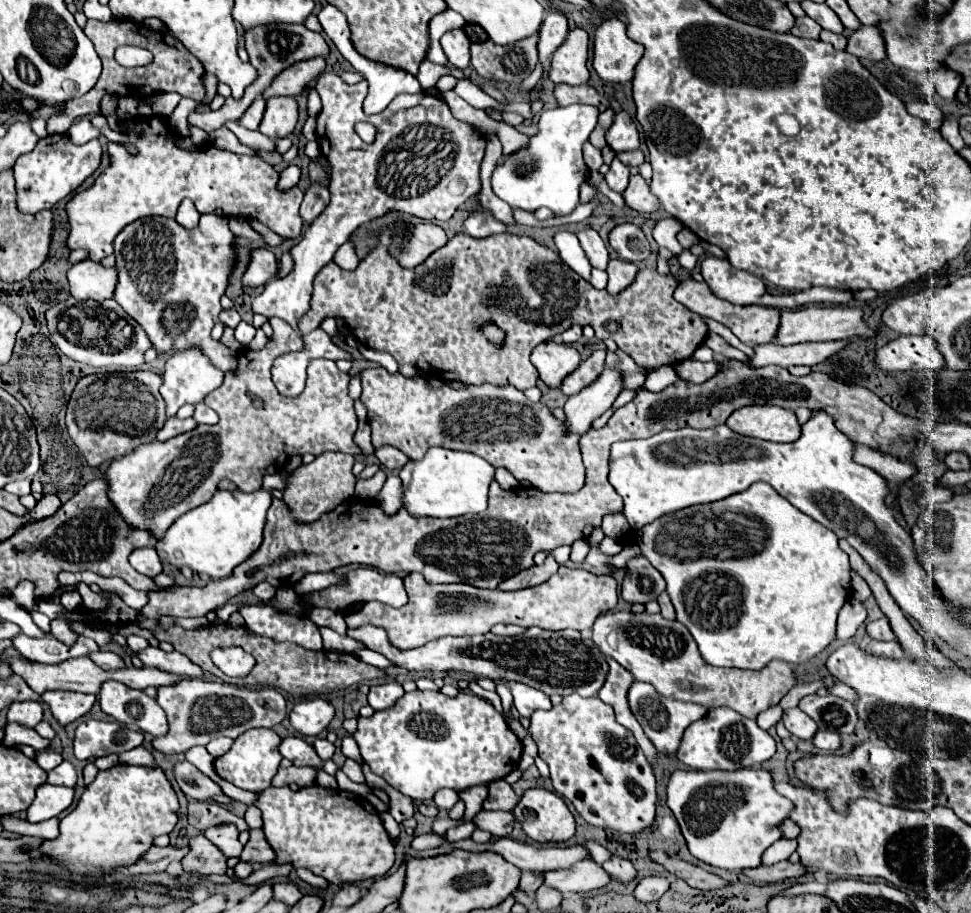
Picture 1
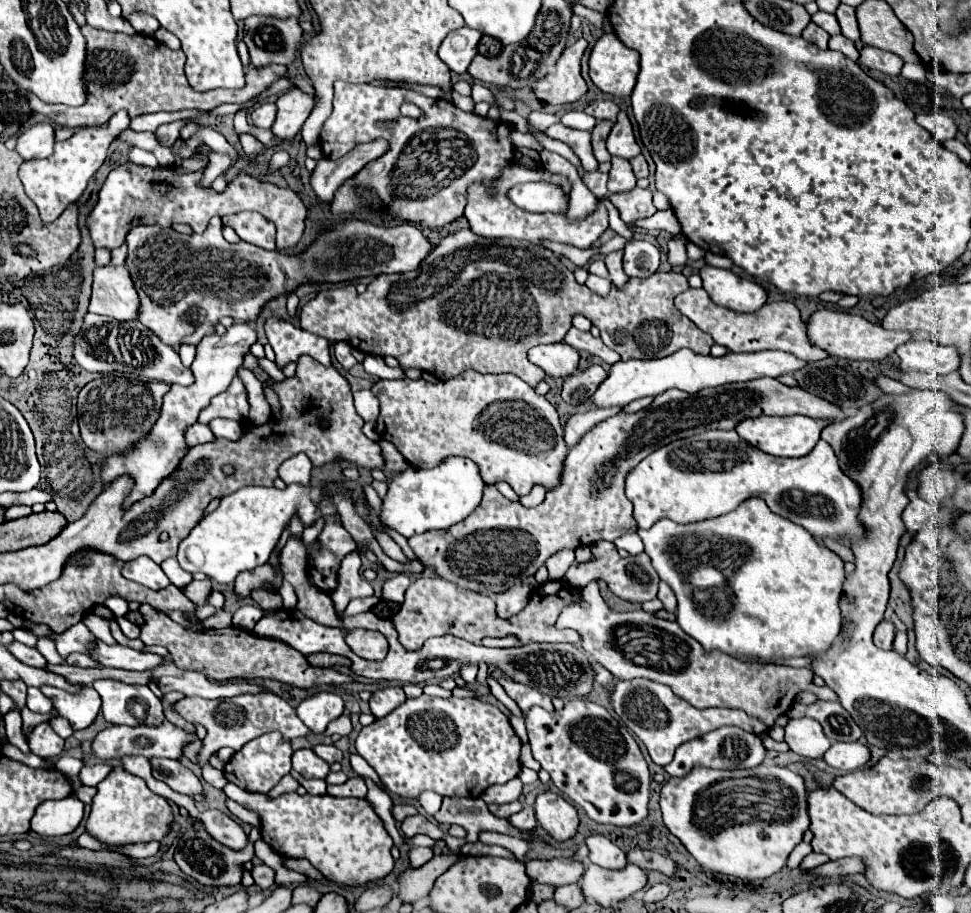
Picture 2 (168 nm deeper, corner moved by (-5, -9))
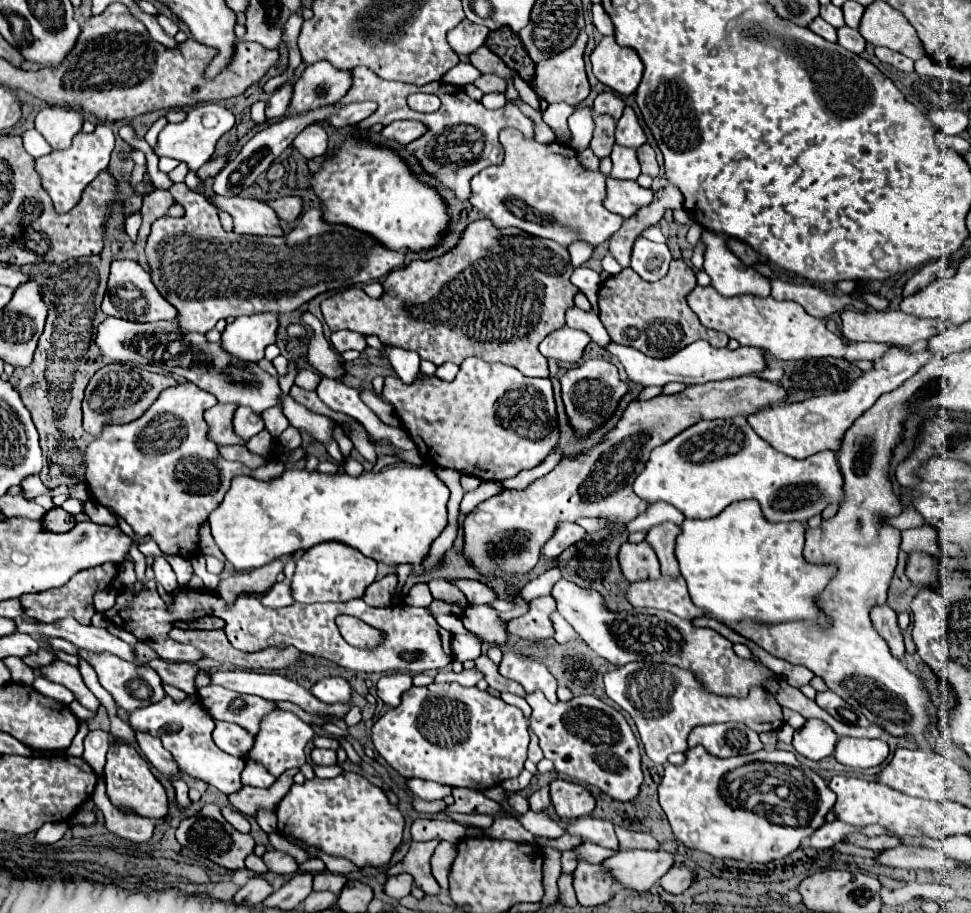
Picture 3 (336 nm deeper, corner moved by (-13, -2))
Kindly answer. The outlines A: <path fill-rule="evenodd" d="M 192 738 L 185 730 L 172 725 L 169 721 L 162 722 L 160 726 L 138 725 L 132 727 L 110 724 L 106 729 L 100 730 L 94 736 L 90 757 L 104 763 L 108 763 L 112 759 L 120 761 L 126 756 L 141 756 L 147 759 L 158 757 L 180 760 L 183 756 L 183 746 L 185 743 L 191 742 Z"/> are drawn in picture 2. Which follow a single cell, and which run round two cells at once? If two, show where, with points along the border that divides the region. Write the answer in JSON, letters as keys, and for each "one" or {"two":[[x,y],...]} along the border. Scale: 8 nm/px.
{"A":"one"}

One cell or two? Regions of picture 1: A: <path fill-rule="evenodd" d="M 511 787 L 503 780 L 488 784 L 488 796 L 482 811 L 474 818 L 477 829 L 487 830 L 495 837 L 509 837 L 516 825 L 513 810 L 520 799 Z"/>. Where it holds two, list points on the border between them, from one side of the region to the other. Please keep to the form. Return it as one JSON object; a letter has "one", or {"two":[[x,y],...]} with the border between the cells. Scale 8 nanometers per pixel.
{"A":{"two":[[482,810],[497,810],[512,811]]}}

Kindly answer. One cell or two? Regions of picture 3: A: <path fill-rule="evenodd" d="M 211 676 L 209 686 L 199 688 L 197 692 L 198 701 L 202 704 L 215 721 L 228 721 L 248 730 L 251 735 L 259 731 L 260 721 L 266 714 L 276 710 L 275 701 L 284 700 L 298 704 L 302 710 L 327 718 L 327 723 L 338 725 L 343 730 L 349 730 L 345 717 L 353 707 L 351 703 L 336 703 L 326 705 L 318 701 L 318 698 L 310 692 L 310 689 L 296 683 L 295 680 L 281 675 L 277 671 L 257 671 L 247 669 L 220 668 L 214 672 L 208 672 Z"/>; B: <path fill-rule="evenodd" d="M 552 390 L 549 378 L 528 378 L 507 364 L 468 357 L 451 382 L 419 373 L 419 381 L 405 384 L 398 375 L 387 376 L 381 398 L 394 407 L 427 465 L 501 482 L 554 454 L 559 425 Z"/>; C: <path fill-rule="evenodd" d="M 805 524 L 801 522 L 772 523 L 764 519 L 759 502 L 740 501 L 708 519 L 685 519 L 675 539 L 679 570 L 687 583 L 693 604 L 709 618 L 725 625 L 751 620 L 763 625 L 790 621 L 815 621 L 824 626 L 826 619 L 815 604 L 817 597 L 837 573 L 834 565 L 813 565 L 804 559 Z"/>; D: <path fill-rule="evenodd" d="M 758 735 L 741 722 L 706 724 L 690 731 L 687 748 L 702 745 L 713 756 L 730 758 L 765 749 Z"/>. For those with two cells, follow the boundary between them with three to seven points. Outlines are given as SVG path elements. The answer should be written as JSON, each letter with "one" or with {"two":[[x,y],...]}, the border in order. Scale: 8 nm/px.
{"A":{"two":[[210,683],[221,685],[239,693],[257,695],[274,701]]},"B":"one","C":"one","D":"one"}

